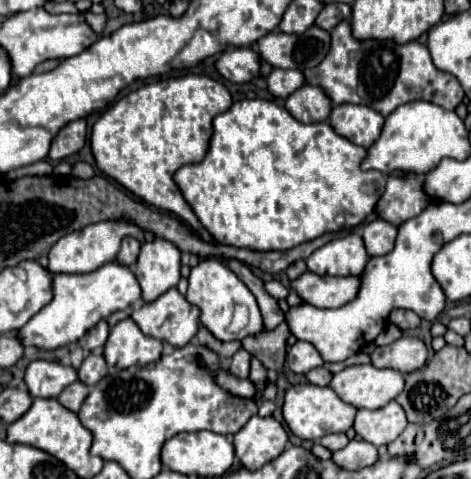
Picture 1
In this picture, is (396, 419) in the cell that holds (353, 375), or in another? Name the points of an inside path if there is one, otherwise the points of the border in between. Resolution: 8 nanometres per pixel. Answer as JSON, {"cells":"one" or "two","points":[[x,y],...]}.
{"cells":"two","points":[[359,409],[367,408],[368,410],[378,410],[378,408],[384,407],[386,406],[386,404],[389,404],[392,400],[395,400]]}

